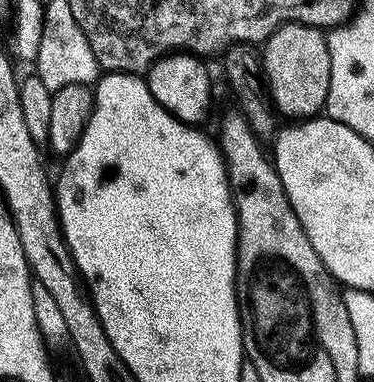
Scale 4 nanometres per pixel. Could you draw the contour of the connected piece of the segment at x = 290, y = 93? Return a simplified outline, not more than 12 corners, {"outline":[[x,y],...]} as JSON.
{"outline":[[280,27],[263,47],[272,106],[289,121],[329,106],[326,32]]}

